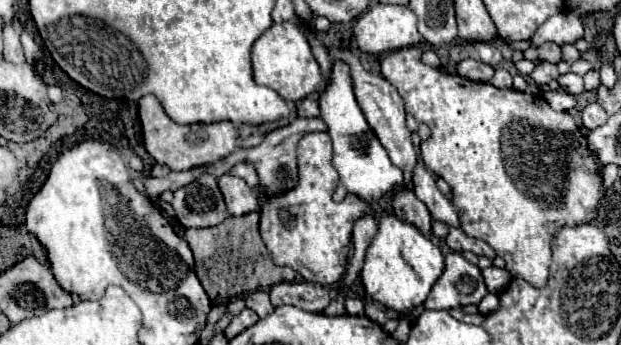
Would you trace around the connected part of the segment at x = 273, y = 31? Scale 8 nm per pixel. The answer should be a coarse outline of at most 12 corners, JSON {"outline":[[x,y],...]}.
{"outline":[[297,21],[253,45],[255,83],[299,101],[323,83]]}

